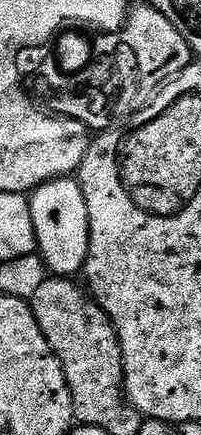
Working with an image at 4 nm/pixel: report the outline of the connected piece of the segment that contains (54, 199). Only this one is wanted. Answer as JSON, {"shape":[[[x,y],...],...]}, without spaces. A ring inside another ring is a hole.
{"shape":[[[71,176],[57,177],[38,186],[30,200],[38,256],[49,274],[69,279],[75,278],[75,273],[83,274],[90,251],[90,211],[79,180]]]}

